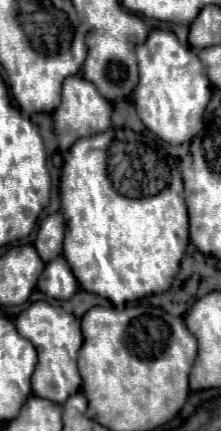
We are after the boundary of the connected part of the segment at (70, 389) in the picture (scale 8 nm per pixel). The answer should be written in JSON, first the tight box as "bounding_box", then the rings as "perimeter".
{"bounding_box":[16,301,82,403],"perimeter":[[[36,301],[16,317],[16,331],[22,337],[30,339],[38,351],[38,363],[32,375],[32,393],[54,403],[64,403],[70,395],[78,393],[82,385],[76,367],[76,351],[82,345],[80,321],[74,315],[66,313],[62,307],[54,307],[46,301]]]}

